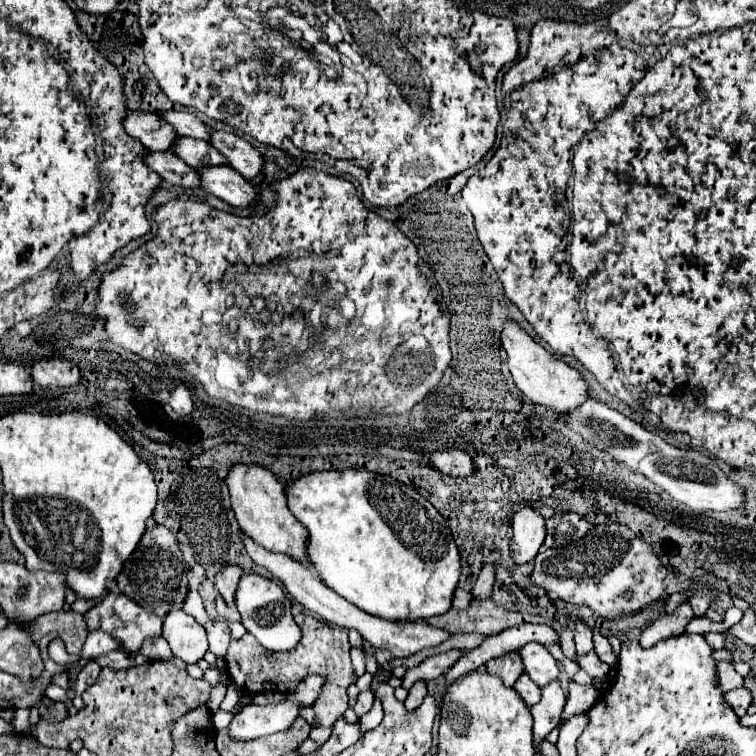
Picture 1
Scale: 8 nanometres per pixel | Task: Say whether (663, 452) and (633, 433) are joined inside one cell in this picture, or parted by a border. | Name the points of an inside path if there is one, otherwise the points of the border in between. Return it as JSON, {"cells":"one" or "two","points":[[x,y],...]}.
{"cells":"one","points":[[650,436]]}

